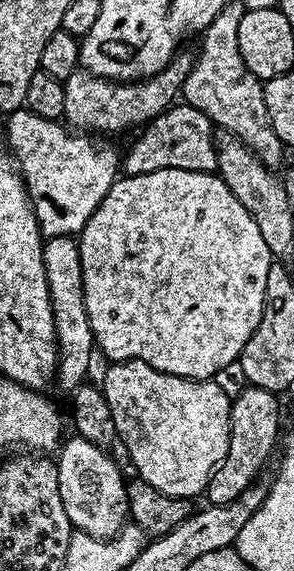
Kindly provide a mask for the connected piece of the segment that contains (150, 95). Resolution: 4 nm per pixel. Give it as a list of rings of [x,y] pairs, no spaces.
[[[178,53],[157,75],[131,83],[118,83],[115,79],[103,79],[86,70],[77,69],[70,73],[68,79],[63,80],[66,93],[63,122],[81,133],[124,131],[127,127],[143,128],[181,98],[183,83],[194,60],[191,54],[184,54]]]

